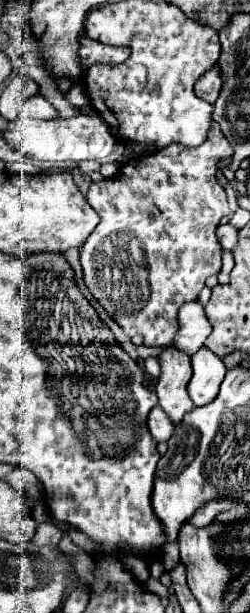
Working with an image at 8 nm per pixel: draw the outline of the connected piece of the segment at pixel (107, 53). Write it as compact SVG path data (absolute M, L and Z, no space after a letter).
M88 37L80 39L82 71L86 71L94 63L118 65L118 63L124 63L128 57L130 57L130 49L128 47L110 47L110 45L98 43L98 41L88 39Z

